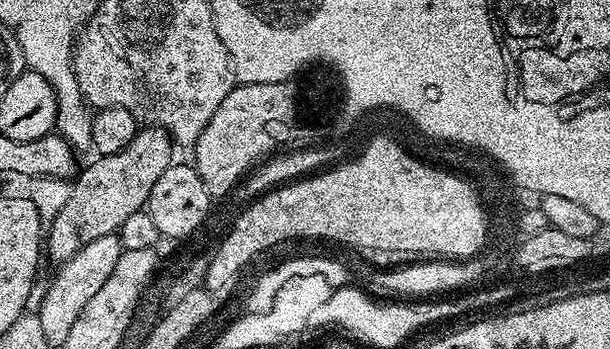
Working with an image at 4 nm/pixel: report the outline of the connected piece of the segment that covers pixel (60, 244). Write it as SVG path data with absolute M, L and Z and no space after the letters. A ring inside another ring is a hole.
M145 126L138 129L127 148L117 154L94 157L94 162L72 179L71 197L59 216L48 225L48 257L50 254L54 263L60 264L75 256L83 244L91 244L91 240L99 240L99 236L117 234L127 216L146 209L151 188L155 188L159 176L163 176L175 161L173 150L175 143L168 132L158 126Z

